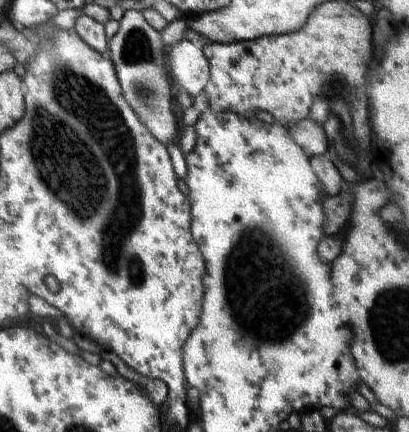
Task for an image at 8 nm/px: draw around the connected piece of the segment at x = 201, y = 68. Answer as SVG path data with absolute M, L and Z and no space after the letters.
M185 38L183 41L175 43L175 45L166 46L165 52L165 65L169 69L169 77L171 77L176 91L187 92L191 97L195 97L201 91L204 91L210 75L209 61L207 61L207 57L205 57L201 48Z

